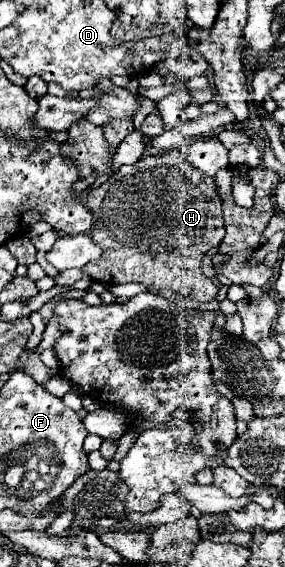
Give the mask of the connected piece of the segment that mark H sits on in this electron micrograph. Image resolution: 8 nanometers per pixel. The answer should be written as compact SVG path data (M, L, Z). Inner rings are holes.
M184 146L174 150L166 150L154 156L144 156L136 164L120 166L120 170L108 178L102 186L90 190L88 194L88 210L94 216L92 224L92 240L104 252L96 262L86 264L82 268L92 280L104 284L120 284L120 282L138 282L148 288L148 292L174 290L178 296L210 302L218 294L218 286L202 274L200 262L204 254L220 246L224 238L224 222L222 222L222 198L216 192L216 184L210 176L198 172L186 156L182 156Z

